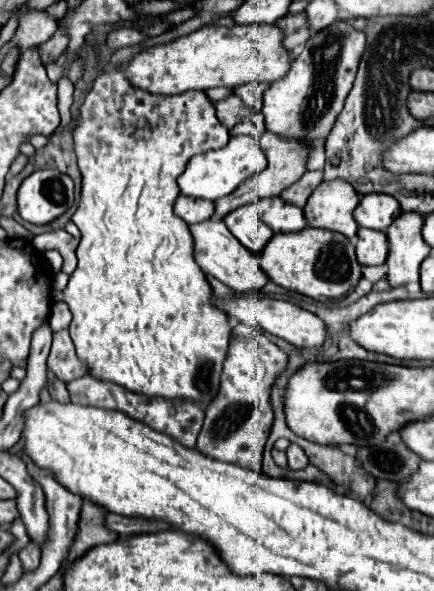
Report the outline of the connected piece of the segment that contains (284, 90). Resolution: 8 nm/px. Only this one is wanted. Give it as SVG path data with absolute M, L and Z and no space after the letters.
M338 19L332 27L312 35L304 45L304 51L294 59L290 73L274 81L264 93L264 115L268 131L278 135L296 137L312 147L308 159L308 171L324 169L324 137L330 133L338 113L344 107L344 99L352 89L360 55L366 47L366 33Z

